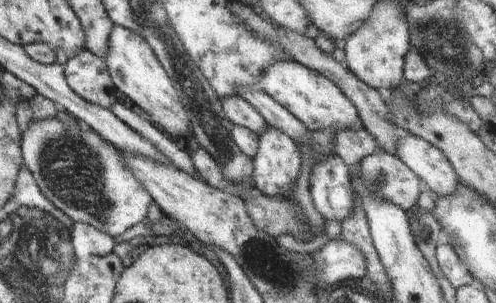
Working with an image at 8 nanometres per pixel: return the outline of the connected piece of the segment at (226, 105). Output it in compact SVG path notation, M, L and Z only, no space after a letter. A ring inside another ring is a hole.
M241 96L228 97L220 102L227 119L234 125L253 130L257 135L262 134L268 128L268 123L262 115Z

